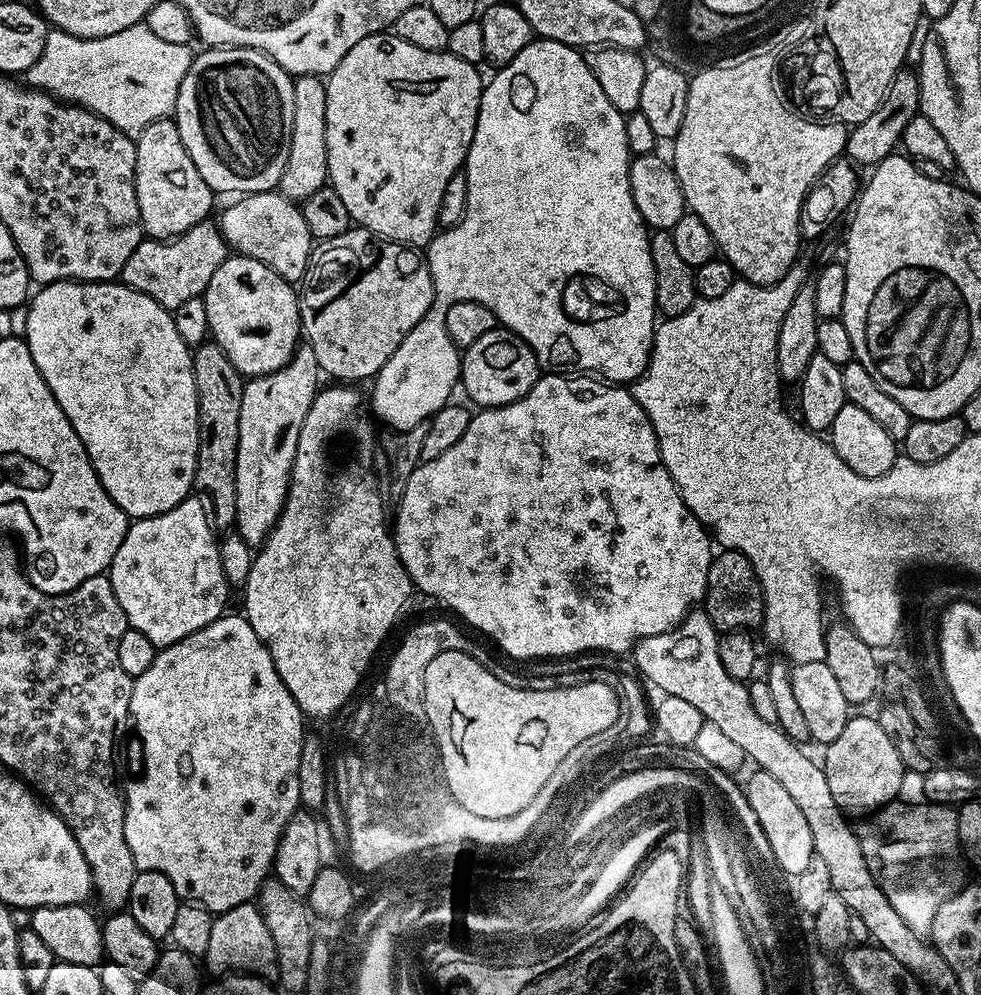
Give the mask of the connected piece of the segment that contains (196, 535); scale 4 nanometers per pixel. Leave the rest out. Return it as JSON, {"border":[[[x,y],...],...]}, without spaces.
{"border":[[[189,498],[174,506],[174,510],[133,519],[128,525],[126,538],[122,538],[122,546],[118,546],[118,554],[112,559],[110,579],[129,625],[146,634],[157,650],[202,630],[202,626],[225,615],[230,585],[222,570],[218,536],[205,501]]]}

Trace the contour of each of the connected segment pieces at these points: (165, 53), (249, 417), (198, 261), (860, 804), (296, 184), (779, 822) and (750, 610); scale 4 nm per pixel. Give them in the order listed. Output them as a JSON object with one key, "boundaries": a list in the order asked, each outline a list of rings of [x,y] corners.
{"boundaries":[[[[143,23],[130,26],[126,30],[118,30],[118,34],[110,34],[97,40],[87,40],[52,30],[49,31],[48,41],[38,62],[28,68],[26,79],[31,87],[47,92],[49,96],[55,96],[61,102],[79,104],[80,107],[95,112],[118,130],[139,134],[146,126],[150,126],[150,122],[163,120],[175,113],[182,78],[186,78],[186,70],[190,70],[192,65],[194,52],[190,49],[188,44],[165,42]]],[[[304,342],[297,347],[286,366],[265,376],[253,376],[244,385],[242,418],[238,418],[234,528],[250,545],[259,546],[267,540],[284,509],[298,434],[302,430],[302,422],[306,422],[306,414],[321,384],[322,373],[318,358],[314,358],[314,350]]],[[[206,219],[170,240],[141,240],[134,254],[126,258],[119,279],[128,288],[137,288],[142,294],[154,298],[154,302],[164,308],[175,310],[182,306],[182,302],[204,295],[206,286],[210,286],[210,278],[214,278],[218,266],[222,266],[229,255],[228,243],[219,227],[211,219]]],[[[853,715],[846,722],[842,734],[827,744],[823,752],[822,767],[826,782],[830,785],[830,794],[834,794],[834,802],[838,802],[840,808],[853,808],[856,812],[863,808],[880,810],[897,799],[905,787],[906,769],[902,758],[898,758],[894,742],[890,742],[890,737],[886,730],[882,730],[875,715]]],[[[297,76],[294,86],[294,126],[290,130],[290,154],[286,170],[278,185],[280,195],[293,202],[303,202],[314,190],[329,183],[326,156],[326,90],[325,81],[319,76]]],[[[756,770],[753,773],[748,784],[746,783],[749,804],[753,807],[758,822],[761,823],[767,841],[770,842],[781,873],[789,872],[789,877],[794,878],[802,870],[806,870],[806,866],[810,866],[810,862],[816,854],[810,826],[806,823],[806,817],[802,815],[802,810],[798,810],[798,806],[790,798],[789,792],[782,786],[782,782],[778,782],[766,772]]],[[[735,550],[717,551],[712,557],[702,601],[702,611],[710,618],[712,625],[721,633],[736,629],[759,629],[764,623],[764,602],[760,577],[754,574],[754,566],[750,566],[750,558],[746,558],[744,552]]]]}

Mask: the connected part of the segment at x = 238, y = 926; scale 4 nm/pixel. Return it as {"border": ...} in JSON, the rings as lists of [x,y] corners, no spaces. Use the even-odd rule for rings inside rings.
{"border":[[[249,902],[242,906],[234,906],[234,910],[219,913],[210,926],[210,942],[206,945],[203,963],[216,974],[247,974],[261,978],[272,978],[277,975],[276,951],[274,938],[270,938],[270,930],[266,930],[266,922],[262,918],[259,907]]]}

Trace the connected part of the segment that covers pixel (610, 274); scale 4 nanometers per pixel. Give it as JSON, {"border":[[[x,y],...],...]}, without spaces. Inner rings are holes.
{"border":[[[543,38],[533,39],[532,43],[525,46],[516,55],[510,63],[503,65],[499,69],[500,72],[492,81],[483,85],[480,94],[480,109],[478,110],[478,118],[476,119],[476,129],[474,130],[474,138],[470,142],[470,150],[468,151],[468,158],[464,161],[464,167],[462,171],[466,174],[466,182],[468,183],[468,189],[466,190],[466,210],[464,211],[464,217],[460,219],[453,228],[445,228],[437,231],[436,235],[432,237],[432,241],[426,245],[426,263],[430,274],[432,275],[432,302],[428,308],[426,314],[420,319],[415,326],[408,332],[406,338],[399,344],[398,350],[394,352],[383,366],[380,367],[375,378],[373,379],[374,386],[372,388],[372,404],[370,400],[370,408],[373,415],[379,420],[379,418],[390,427],[400,430],[402,434],[410,432],[414,426],[425,423],[428,419],[431,419],[434,413],[441,408],[442,405],[449,403],[452,390],[459,385],[460,379],[460,361],[462,359],[460,350],[454,344],[453,340],[448,334],[446,334],[446,313],[450,310],[453,304],[457,302],[478,302],[482,306],[486,306],[495,314],[497,321],[508,322],[504,320],[512,320],[510,323],[510,331],[515,336],[521,336],[530,346],[530,350],[536,356],[536,363],[541,369],[551,370],[556,374],[573,374],[572,372],[601,372],[602,375],[616,386],[628,386],[637,380],[639,376],[644,373],[648,368],[648,360],[652,356],[652,339],[656,333],[656,325],[658,323],[658,313],[656,311],[656,295],[654,294],[654,266],[652,265],[652,259],[650,258],[650,229],[645,224],[642,214],[638,210],[638,206],[634,202],[632,197],[632,187],[630,186],[630,174],[628,169],[630,167],[630,153],[628,151],[628,139],[626,138],[626,126],[624,121],[626,119],[625,113],[617,110],[610,103],[610,98],[606,98],[606,94],[602,94],[602,86],[598,86],[598,78],[594,78],[594,74],[590,74],[590,66],[586,66],[583,55],[577,49],[566,46],[562,42],[554,42],[553,40],[545,40]]]}

